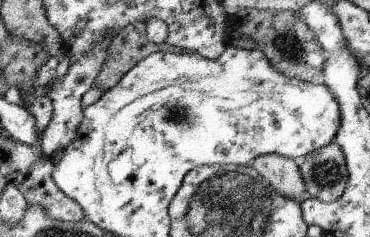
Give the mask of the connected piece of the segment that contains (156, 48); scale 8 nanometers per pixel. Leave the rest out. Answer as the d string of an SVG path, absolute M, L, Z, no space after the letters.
M135 21L121 29L107 47L107 59L95 78L93 87L103 92L115 87L119 80L143 58L153 52L167 51L169 53L195 53L172 46L169 41L151 43L147 39L146 23Z

